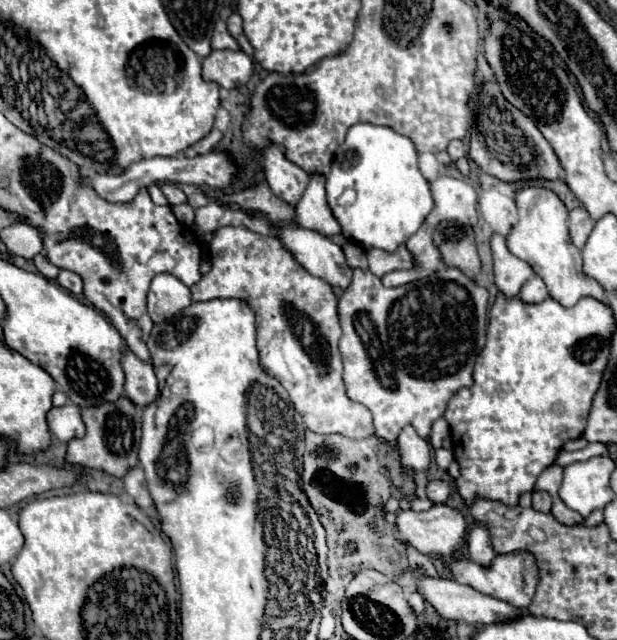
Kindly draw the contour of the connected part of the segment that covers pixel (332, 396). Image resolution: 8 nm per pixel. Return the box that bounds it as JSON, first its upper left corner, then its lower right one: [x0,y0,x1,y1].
[191,226,375,438]

